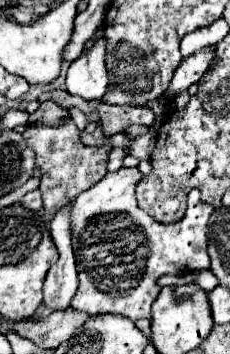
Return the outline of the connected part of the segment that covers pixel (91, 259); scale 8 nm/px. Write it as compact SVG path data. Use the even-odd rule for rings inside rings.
M122 167L116 173L106 173L102 181L82 191L72 201L70 231L72 231L72 245L74 245L78 277L80 277L78 293L74 295L74 301L70 305L74 311L88 313L90 317L96 317L102 313L118 313L118 315L126 315L132 321L150 317L150 307L160 293L160 287L156 285L158 277L174 275L182 271L190 273L190 271L200 271L210 267L210 257L206 251L206 245L208 245L206 235L208 235L208 219L214 207L204 203L200 190L194 188L187 195L186 215L174 223L160 223L148 213L144 213L142 209L138 209L136 205L134 189L140 179L142 179L142 173L136 167L134 169Z

